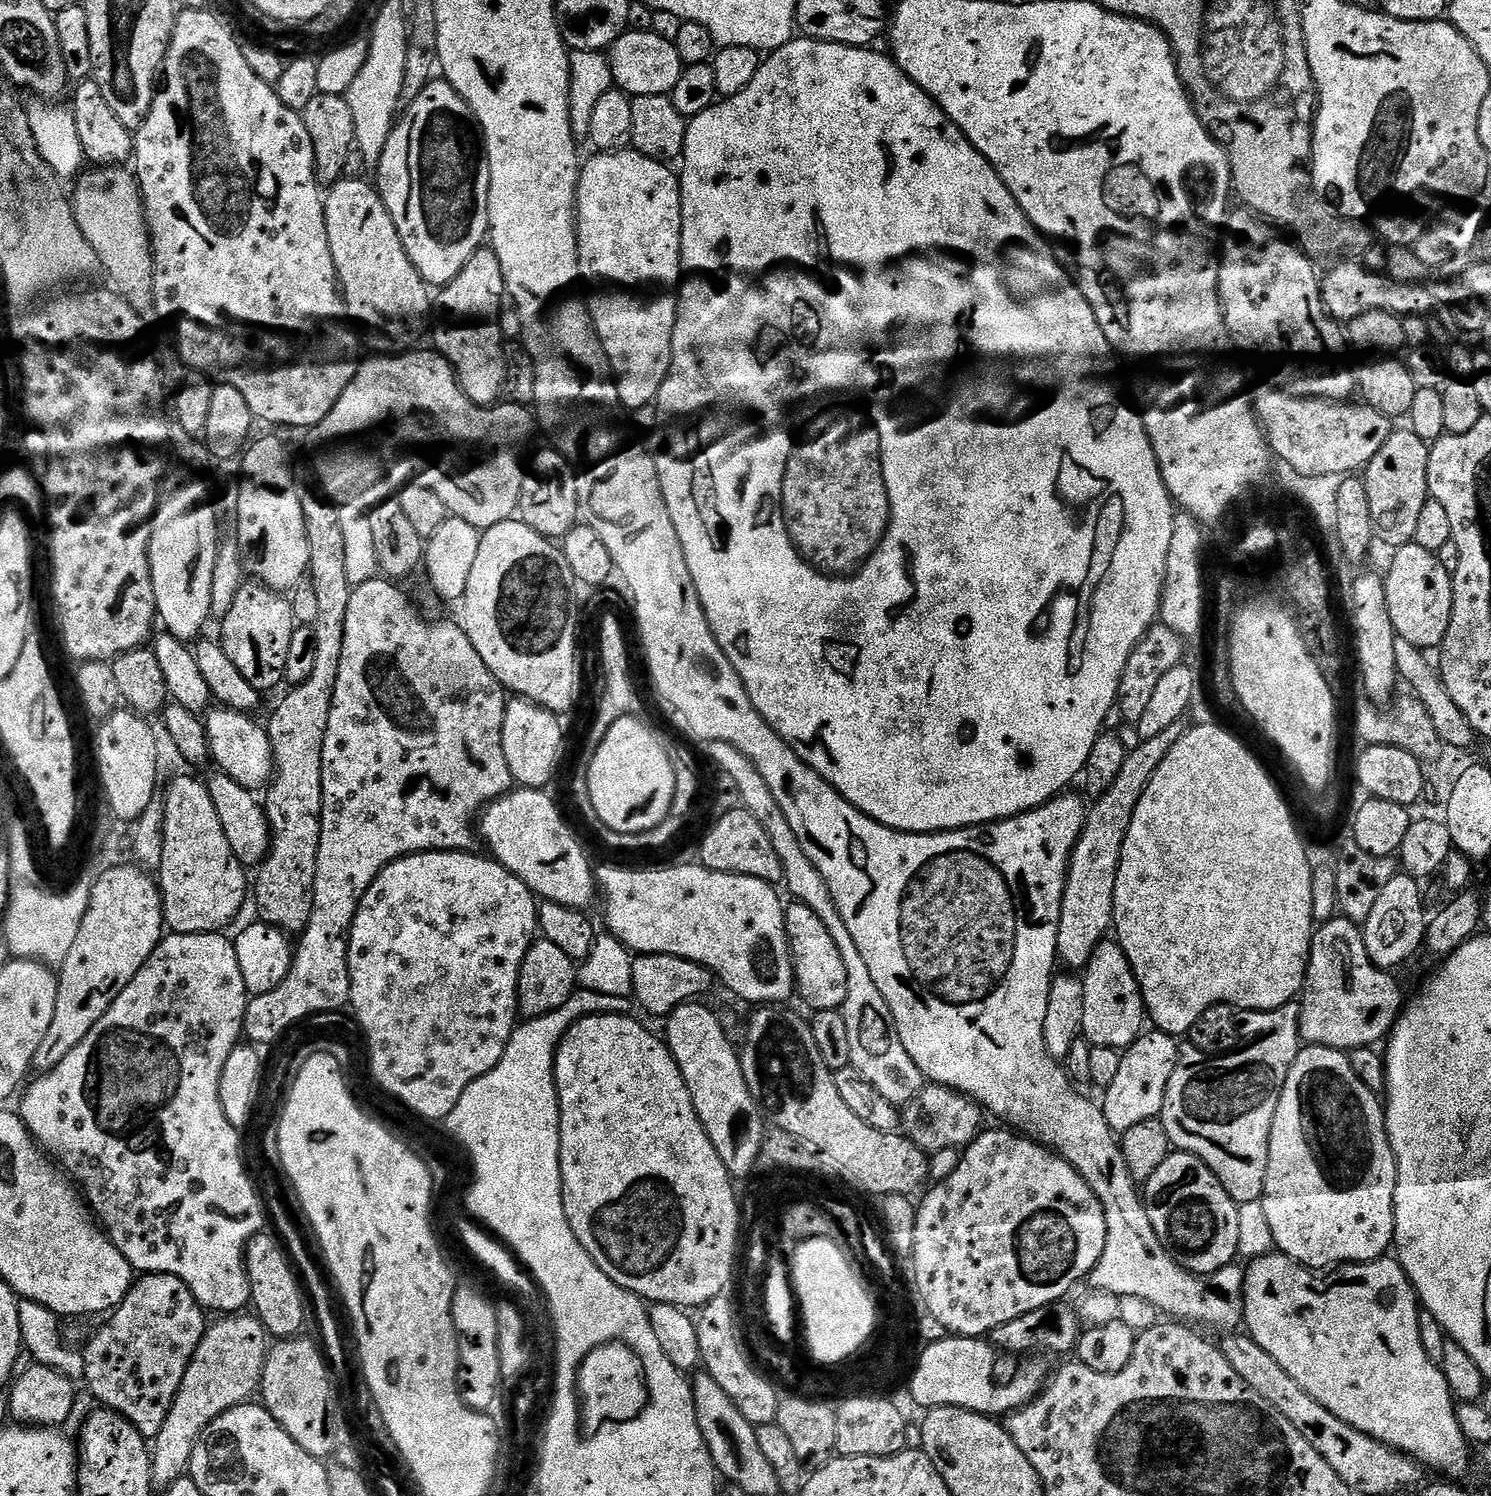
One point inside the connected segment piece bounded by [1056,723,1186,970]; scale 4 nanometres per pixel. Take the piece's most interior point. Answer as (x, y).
(1088, 904)

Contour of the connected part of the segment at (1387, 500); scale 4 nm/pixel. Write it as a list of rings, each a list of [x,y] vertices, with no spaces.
[[[1394,430],[1386,438],[1386,446],[1374,454],[1368,467],[1363,469],[1362,479],[1370,502],[1370,520],[1373,534],[1388,550],[1395,550],[1413,543],[1414,529],[1422,506],[1428,501],[1428,450],[1429,441],[1418,438],[1411,430]]]

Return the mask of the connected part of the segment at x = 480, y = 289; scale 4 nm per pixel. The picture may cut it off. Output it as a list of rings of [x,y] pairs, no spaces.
[[[490,246],[479,248],[456,278],[439,289],[440,297],[434,300],[434,316],[436,312],[436,329],[432,332],[435,351],[446,357],[450,366],[456,371],[456,380],[460,389],[476,404],[492,406],[501,399],[500,391],[504,388],[504,379],[508,376],[508,368],[504,365],[504,336],[500,333],[499,318],[500,299],[505,299],[506,289],[502,266],[498,262],[498,254]]]

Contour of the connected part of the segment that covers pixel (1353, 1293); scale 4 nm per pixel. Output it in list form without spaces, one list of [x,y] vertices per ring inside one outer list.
[[[1269,1254],[1251,1261],[1244,1273],[1243,1327],[1246,1329],[1247,1335],[1252,1336],[1254,1342],[1258,1342],[1258,1346],[1262,1346],[1262,1350],[1266,1350],[1266,1354],[1270,1354],[1270,1358],[1274,1358],[1274,1362],[1278,1362],[1278,1366],[1282,1366],[1282,1370],[1286,1370],[1286,1374],[1290,1374],[1290,1378],[1294,1378],[1294,1382],[1298,1382],[1298,1386],[1302,1386],[1302,1390],[1306,1390],[1306,1394],[1310,1394],[1310,1398],[1314,1398],[1314,1402],[1322,1402],[1322,1406],[1326,1406],[1326,1410],[1330,1410],[1330,1414],[1342,1418],[1342,1422],[1354,1426],[1354,1430],[1382,1442],[1388,1448],[1395,1448],[1397,1452],[1411,1456],[1417,1464],[1425,1469],[1437,1468],[1440,1471],[1437,1473],[1443,1474],[1445,1477],[1460,1478],[1456,1476],[1462,1475],[1468,1468],[1470,1443],[1464,1436],[1456,1417],[1458,1406],[1453,1399],[1450,1386],[1447,1385],[1441,1365],[1437,1361],[1431,1360],[1426,1354],[1426,1346],[1422,1346],[1421,1311],[1422,1305],[1416,1291],[1412,1289],[1412,1284],[1408,1281],[1407,1274],[1404,1273],[1404,1267],[1395,1258],[1381,1258],[1365,1264],[1351,1263],[1347,1266],[1337,1267],[1327,1274],[1321,1274],[1319,1271],[1305,1268],[1304,1265],[1292,1260],[1289,1256]]]

